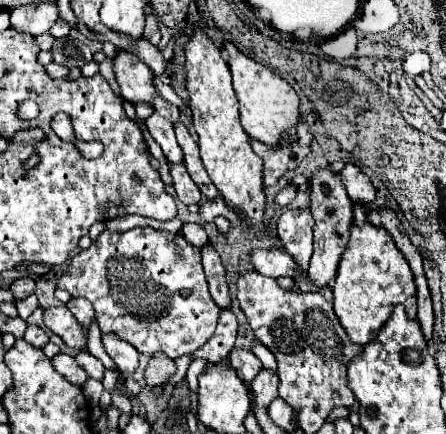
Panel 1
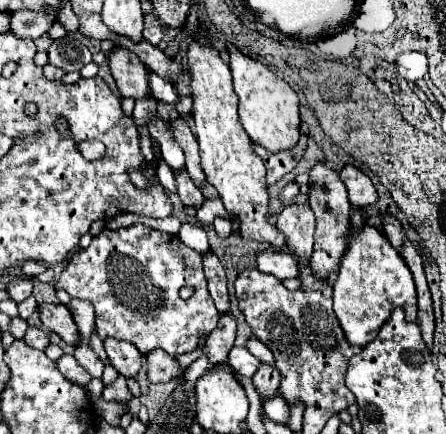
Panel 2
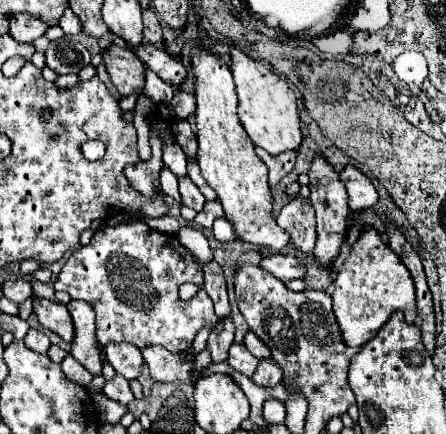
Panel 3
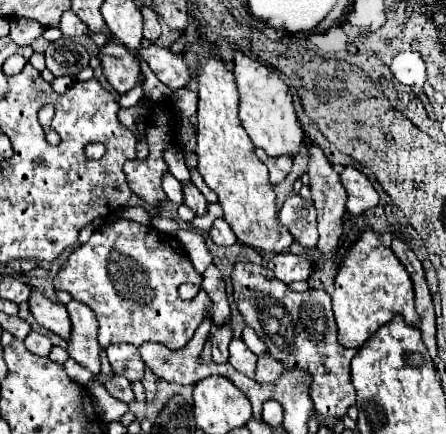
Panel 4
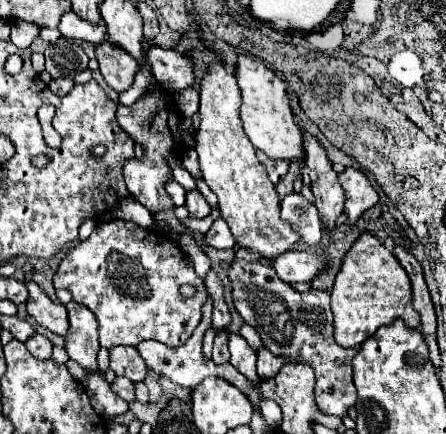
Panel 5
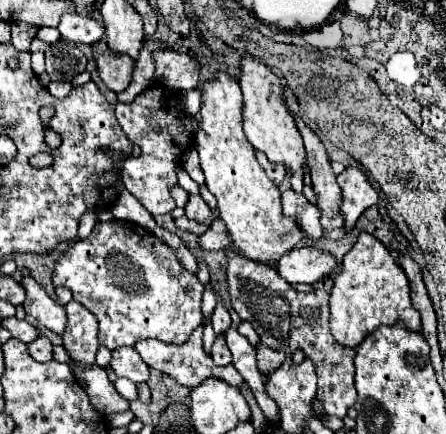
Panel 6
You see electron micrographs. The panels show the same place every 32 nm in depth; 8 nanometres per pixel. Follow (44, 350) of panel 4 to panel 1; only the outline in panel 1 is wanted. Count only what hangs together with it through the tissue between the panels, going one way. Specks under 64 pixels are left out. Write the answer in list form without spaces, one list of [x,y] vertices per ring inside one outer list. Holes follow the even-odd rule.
[[[30,324],[30,326],[26,328],[24,340],[26,340],[28,344],[34,344],[36,348],[42,348],[42,346],[48,342],[48,334],[46,334],[46,332],[44,332],[40,326],[36,326],[36,324]]]

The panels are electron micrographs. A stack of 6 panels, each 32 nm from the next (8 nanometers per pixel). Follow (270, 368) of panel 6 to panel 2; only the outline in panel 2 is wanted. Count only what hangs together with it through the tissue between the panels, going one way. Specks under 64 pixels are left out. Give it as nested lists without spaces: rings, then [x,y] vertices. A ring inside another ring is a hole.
[[[262,364],[258,368],[258,372],[252,376],[254,388],[256,392],[262,396],[262,404],[272,400],[278,394],[278,386],[280,386],[280,372],[276,372],[276,368]]]

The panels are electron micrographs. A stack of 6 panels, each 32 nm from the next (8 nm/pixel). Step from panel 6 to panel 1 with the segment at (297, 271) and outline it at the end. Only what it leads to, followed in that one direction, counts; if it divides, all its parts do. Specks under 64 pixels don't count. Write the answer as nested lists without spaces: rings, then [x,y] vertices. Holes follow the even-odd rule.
[[[254,248],[250,252],[252,268],[262,276],[294,276],[296,264],[282,248]]]

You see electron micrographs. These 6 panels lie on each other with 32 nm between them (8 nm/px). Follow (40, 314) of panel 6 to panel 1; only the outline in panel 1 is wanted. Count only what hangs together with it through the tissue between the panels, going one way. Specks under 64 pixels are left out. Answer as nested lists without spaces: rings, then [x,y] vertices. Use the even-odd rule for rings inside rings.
[[[66,306],[58,308],[46,308],[44,310],[44,324],[58,334],[66,346],[74,350],[84,350],[88,344],[88,334],[84,332],[82,324],[72,316],[72,312]]]

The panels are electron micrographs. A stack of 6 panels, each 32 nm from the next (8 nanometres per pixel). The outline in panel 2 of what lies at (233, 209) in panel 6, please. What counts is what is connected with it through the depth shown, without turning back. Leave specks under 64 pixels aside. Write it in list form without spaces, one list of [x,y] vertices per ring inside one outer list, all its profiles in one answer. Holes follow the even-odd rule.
[[[194,40],[188,46],[188,72],[192,88],[192,118],[196,124],[200,160],[208,182],[218,190],[226,210],[240,222],[238,230],[246,238],[270,242],[276,250],[284,246],[284,236],[268,222],[268,192],[266,192],[266,168],[252,148],[252,140],[246,136],[238,120],[238,100],[232,88],[232,74],[228,64],[220,58],[220,52],[210,44]]]

